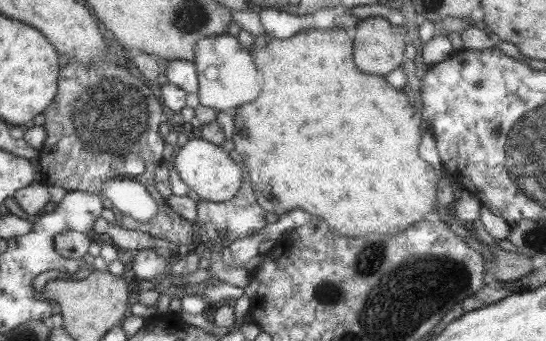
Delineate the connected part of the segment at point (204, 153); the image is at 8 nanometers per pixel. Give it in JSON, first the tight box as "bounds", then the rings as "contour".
{"bounds":[171,139,240,203],"contour":[[[188,139],[178,150],[171,166],[175,168],[183,183],[192,189],[199,199],[216,203],[225,202],[240,189],[240,167],[236,165],[236,161],[232,161],[232,157],[226,157],[226,151],[222,151],[220,146],[210,143],[209,140]]]}

